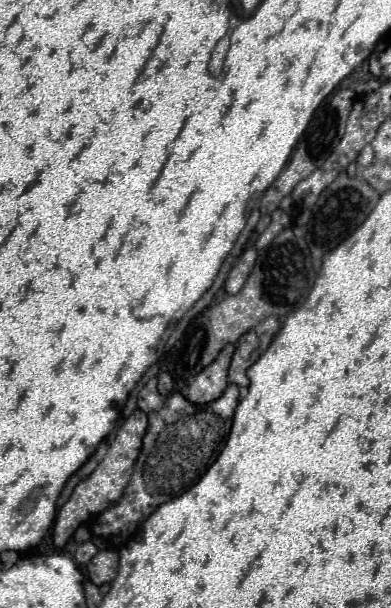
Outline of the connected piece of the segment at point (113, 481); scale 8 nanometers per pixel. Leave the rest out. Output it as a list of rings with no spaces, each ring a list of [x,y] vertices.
[[[134,410],[134,414],[120,426],[114,442],[108,448],[108,454],[98,464],[98,468],[76,486],[74,494],[70,496],[70,500],[59,509],[58,518],[56,518],[56,524],[54,524],[54,544],[58,548],[64,548],[66,542],[70,540],[72,532],[75,532],[78,527],[84,524],[90,516],[104,512],[106,508],[114,506],[122,498],[126,486],[132,480],[134,462],[136,462],[136,458],[140,454],[142,438],[146,434],[146,426],[148,426],[148,416],[142,410]]]

